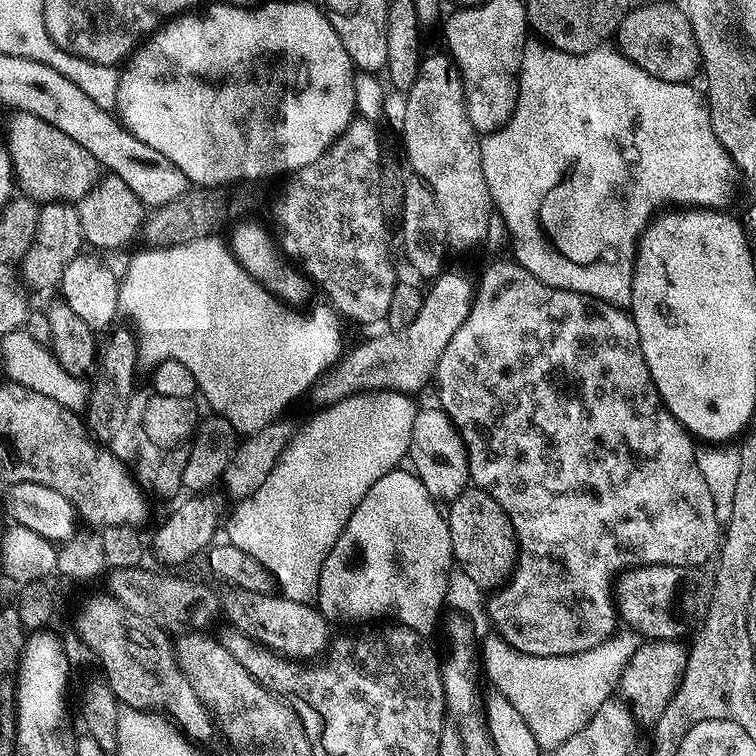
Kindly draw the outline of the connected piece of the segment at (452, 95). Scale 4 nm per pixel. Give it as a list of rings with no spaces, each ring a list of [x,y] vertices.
[[[445,56],[440,60],[425,57],[420,61],[420,76],[414,82],[414,86],[406,94],[408,100],[404,104],[404,138],[406,140],[406,152],[408,154],[408,164],[415,175],[420,176],[430,186],[434,198],[438,202],[438,210],[442,214],[444,231],[448,234],[448,243],[453,249],[472,248],[475,244],[483,245],[486,241],[486,230],[490,226],[490,218],[494,215],[490,190],[486,186],[486,174],[482,174],[482,154],[480,153],[481,137],[474,130],[474,126],[468,117],[468,111],[464,105],[464,84],[460,80],[460,72],[456,69],[455,63],[451,57]]]

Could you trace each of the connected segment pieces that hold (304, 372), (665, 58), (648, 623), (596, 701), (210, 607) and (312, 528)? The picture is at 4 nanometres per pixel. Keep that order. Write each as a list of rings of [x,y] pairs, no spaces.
[[[219,235],[207,236],[206,238],[198,238],[194,242],[186,242],[182,246],[154,248],[138,253],[129,262],[124,276],[122,272],[122,275],[119,277],[120,312],[132,319],[133,326],[131,325],[131,327],[134,329],[134,336],[138,341],[139,355],[143,359],[145,356],[152,366],[157,366],[167,360],[177,360],[183,366],[186,366],[190,373],[194,374],[194,378],[197,380],[199,395],[201,397],[204,395],[205,402],[212,407],[211,411],[215,415],[226,418],[226,422],[230,422],[230,426],[236,433],[253,433],[262,430],[266,425],[277,419],[281,415],[280,411],[291,400],[296,399],[302,392],[307,393],[312,385],[340,359],[342,355],[342,347],[340,348],[340,324],[342,325],[342,320],[328,306],[316,309],[310,316],[299,316],[296,313],[299,311],[293,310],[277,300],[257,280],[250,278],[250,274],[246,274],[246,270],[236,261],[236,257],[232,255],[229,245],[225,241],[223,244],[220,239]]]
[[[650,2],[646,6],[636,8],[626,14],[614,40],[619,51],[629,56],[638,66],[642,66],[646,74],[654,74],[654,78],[659,80],[686,84],[695,81],[696,72],[698,76],[701,71],[700,47],[690,26],[690,18],[679,3]]]
[[[641,564],[627,569],[614,584],[614,605],[619,619],[649,640],[680,640],[684,620],[676,616],[676,608],[688,604],[688,572],[687,567],[675,564]]]
[[[491,634],[484,640],[482,640],[482,668],[486,673],[486,680],[489,680],[493,684],[495,691],[500,693],[509,700],[510,704],[514,706],[515,710],[518,710],[519,714],[522,714],[523,721],[530,728],[530,733],[534,734],[534,738],[537,740],[538,746],[543,750],[551,750],[562,746],[562,742],[566,742],[566,738],[570,738],[570,734],[578,734],[578,730],[582,730],[582,726],[586,726],[586,722],[590,722],[590,718],[598,710],[598,706],[602,706],[602,702],[606,702],[613,695],[613,690],[618,684],[618,674],[623,673],[628,665],[628,656],[622,654],[622,656],[616,656],[620,652],[620,644],[616,641],[616,638],[609,638],[598,642],[598,646],[594,646],[589,652],[582,652],[580,654],[570,654],[569,656],[535,656],[534,654],[526,654],[525,652],[519,652],[514,646],[503,640],[499,634]]]
[[[147,567],[114,568],[107,573],[107,591],[122,602],[126,610],[154,622],[169,634],[187,634],[207,629],[207,624],[221,611],[220,596],[212,593],[204,584],[183,580],[180,576],[159,576],[147,572]]]
[[[362,392],[323,409],[319,413],[320,424],[308,424],[301,432],[299,429],[289,440],[274,470],[270,470],[270,478],[258,486],[250,499],[233,507],[236,509],[228,520],[227,539],[238,546],[238,550],[250,554],[250,558],[262,562],[289,599],[316,604],[322,566],[346,522],[350,522],[350,514],[354,514],[358,502],[366,498],[366,490],[370,490],[382,474],[390,474],[405,463],[418,415],[418,408],[412,400],[415,399],[403,392]]]

